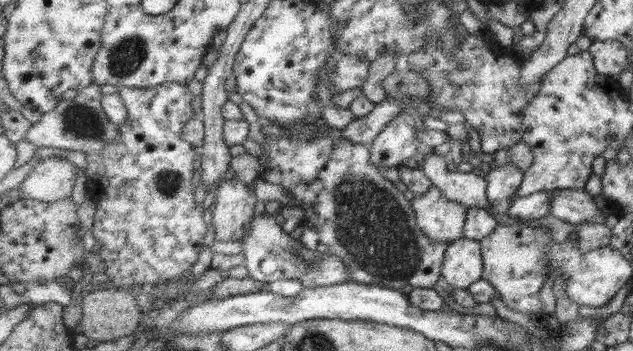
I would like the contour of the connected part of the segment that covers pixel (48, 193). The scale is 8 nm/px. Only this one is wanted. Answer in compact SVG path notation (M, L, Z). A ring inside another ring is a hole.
M64 158L39 161L19 188L25 198L56 203L73 195L77 167Z

